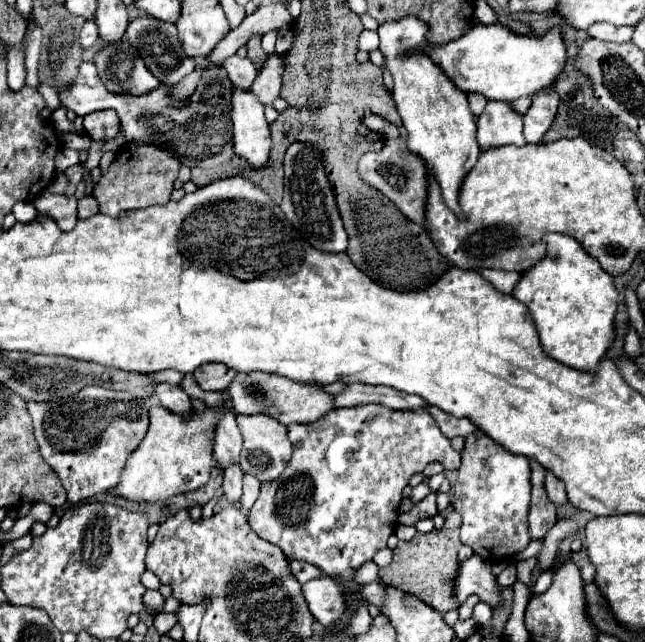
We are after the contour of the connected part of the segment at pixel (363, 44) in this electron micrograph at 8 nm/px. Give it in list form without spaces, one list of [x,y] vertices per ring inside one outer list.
[[[363,30],[359,35],[358,46],[362,51],[374,51],[378,47],[378,33],[376,31]]]

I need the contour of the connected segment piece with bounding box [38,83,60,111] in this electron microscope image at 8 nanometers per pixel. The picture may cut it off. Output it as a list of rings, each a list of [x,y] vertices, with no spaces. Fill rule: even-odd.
[[[40,83],[38,85],[38,91],[42,93],[42,97],[46,99],[46,105],[54,111],[54,109],[58,109],[60,107],[60,103],[58,103],[58,93],[56,93],[56,89],[52,89],[50,85],[46,85],[46,83]]]

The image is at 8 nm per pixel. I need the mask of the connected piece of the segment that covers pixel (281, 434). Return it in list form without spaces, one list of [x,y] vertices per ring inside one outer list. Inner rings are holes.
[[[236,415],[242,437],[244,437],[244,449],[240,453],[240,467],[244,473],[252,473],[260,481],[272,481],[278,479],[284,467],[290,461],[292,455],[292,445],[288,441],[288,431],[286,425],[280,421],[268,417],[268,415]]]

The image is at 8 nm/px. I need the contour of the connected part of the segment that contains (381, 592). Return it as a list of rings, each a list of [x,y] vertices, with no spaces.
[[[379,581],[365,584],[361,587],[361,591],[357,596],[361,596],[363,602],[372,603],[380,608],[386,598],[386,585]]]

